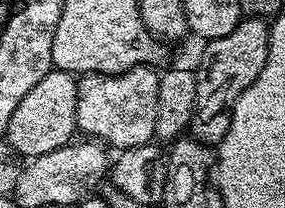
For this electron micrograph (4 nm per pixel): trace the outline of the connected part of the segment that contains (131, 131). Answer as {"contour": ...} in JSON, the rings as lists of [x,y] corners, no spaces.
{"contour":[[[151,65],[134,67],[120,75],[78,76],[76,128],[87,134],[84,136],[102,141],[111,149],[140,147],[152,142],[157,121],[159,77],[160,72]]]}

